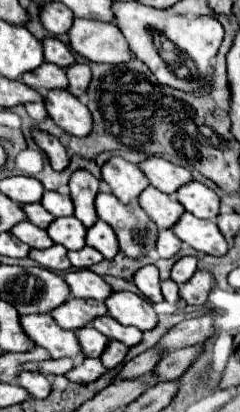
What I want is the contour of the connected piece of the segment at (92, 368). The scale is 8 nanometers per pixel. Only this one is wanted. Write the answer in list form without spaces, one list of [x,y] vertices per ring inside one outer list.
[[[84,359],[84,363],[80,367],[74,367],[70,373],[66,373],[66,377],[74,383],[92,383],[98,377],[102,377],[108,369],[102,365],[100,359]]]

